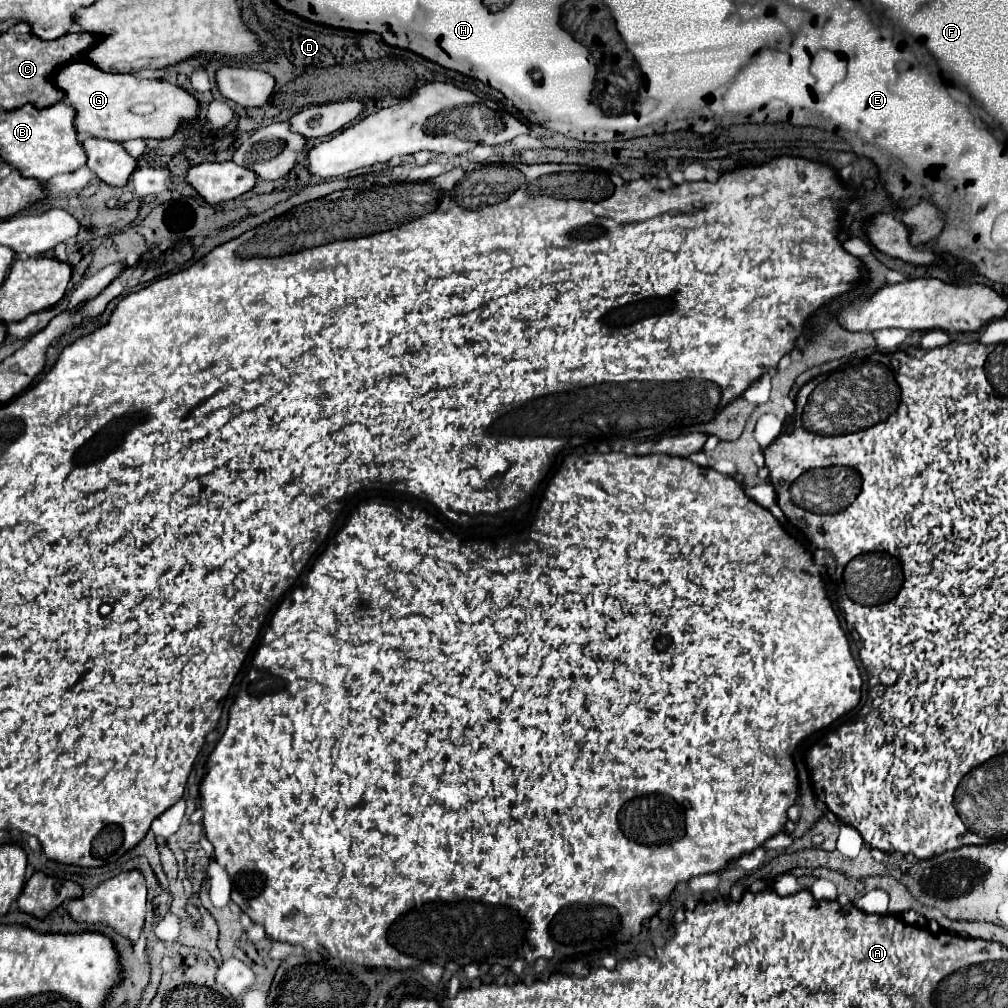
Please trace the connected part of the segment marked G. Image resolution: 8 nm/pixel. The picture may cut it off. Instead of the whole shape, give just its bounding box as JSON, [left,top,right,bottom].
[53,60,199,142]

